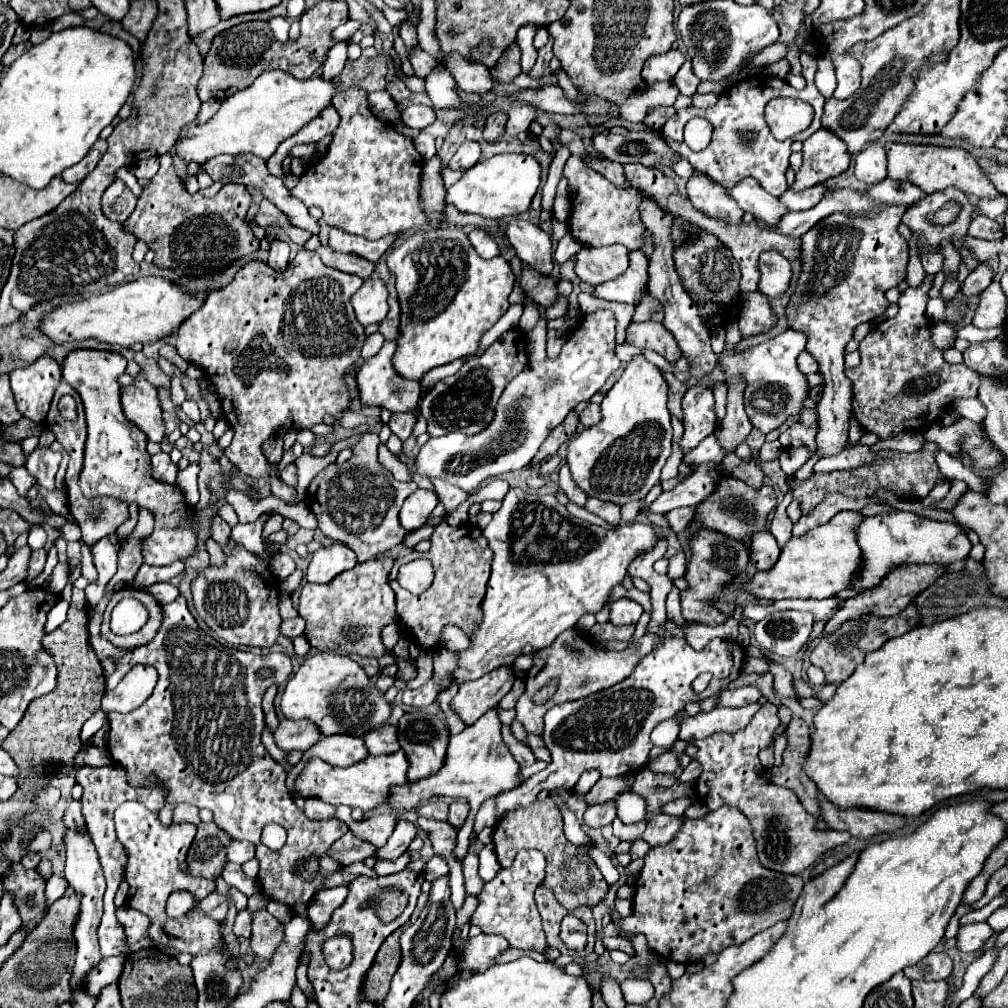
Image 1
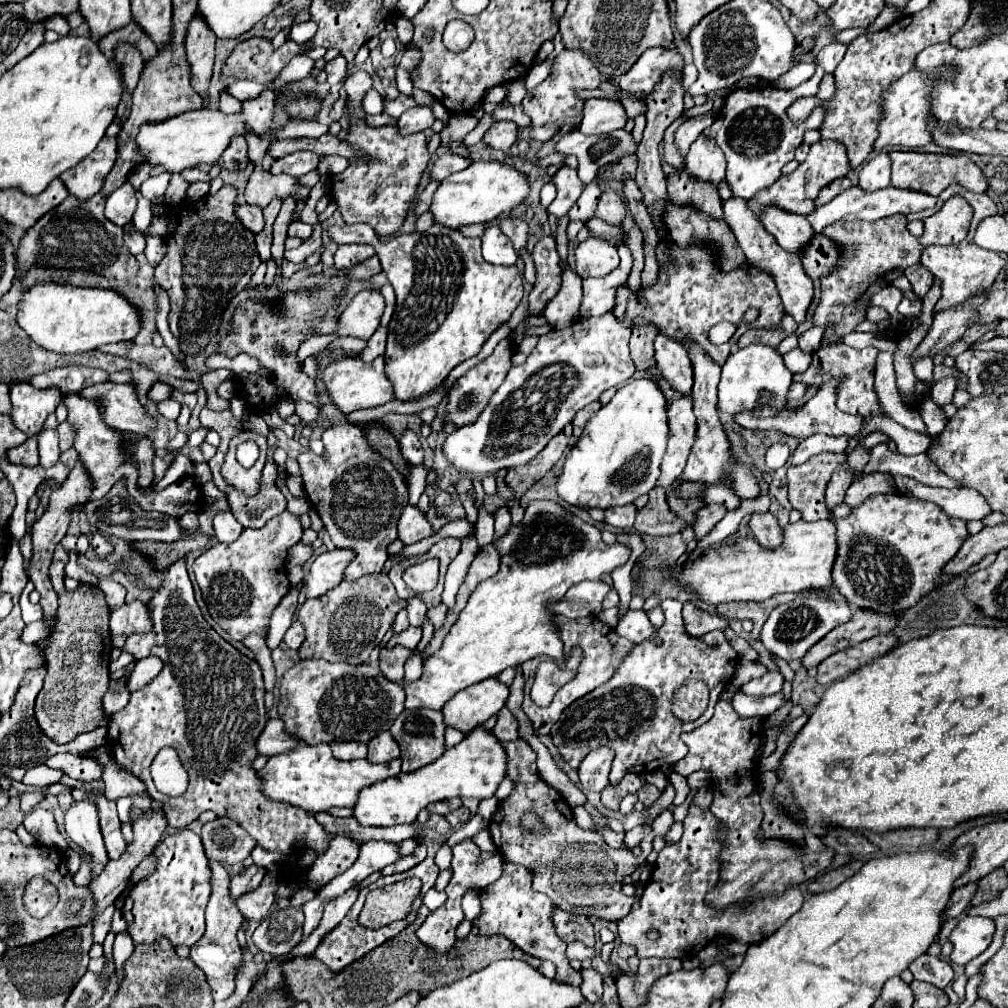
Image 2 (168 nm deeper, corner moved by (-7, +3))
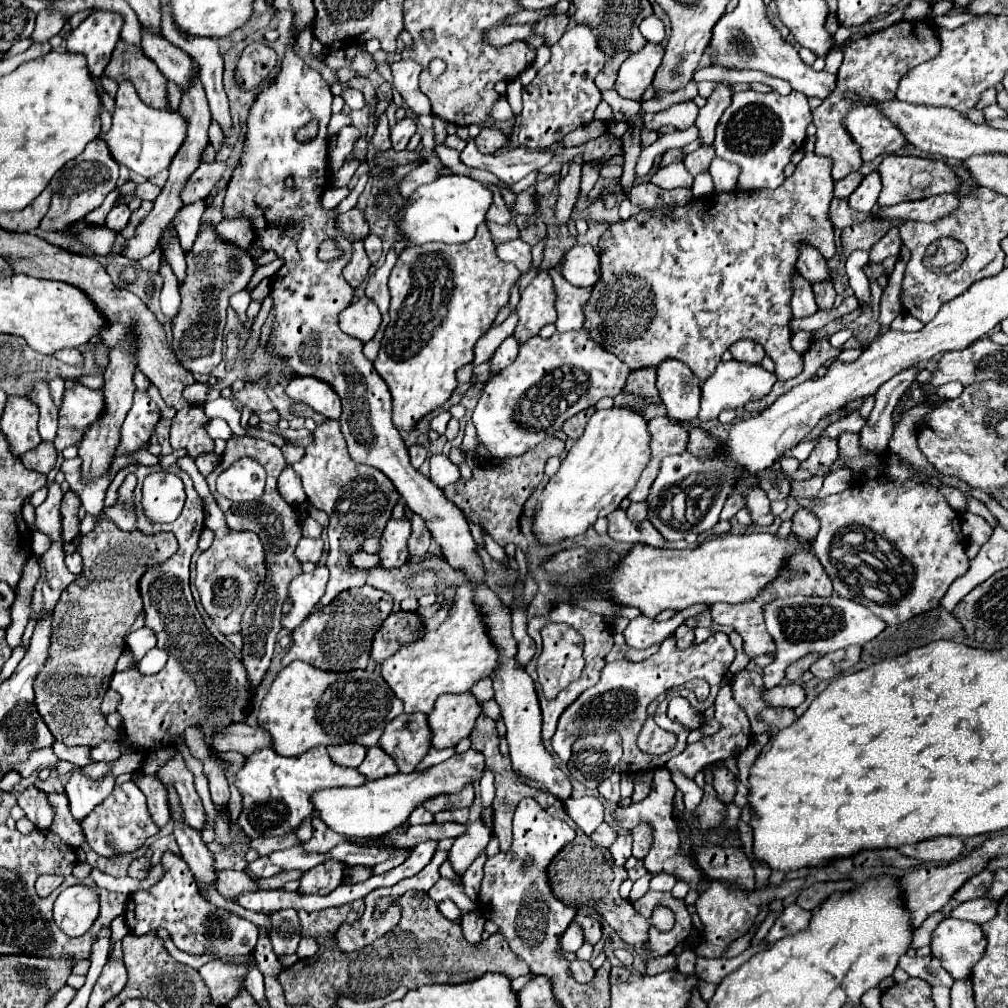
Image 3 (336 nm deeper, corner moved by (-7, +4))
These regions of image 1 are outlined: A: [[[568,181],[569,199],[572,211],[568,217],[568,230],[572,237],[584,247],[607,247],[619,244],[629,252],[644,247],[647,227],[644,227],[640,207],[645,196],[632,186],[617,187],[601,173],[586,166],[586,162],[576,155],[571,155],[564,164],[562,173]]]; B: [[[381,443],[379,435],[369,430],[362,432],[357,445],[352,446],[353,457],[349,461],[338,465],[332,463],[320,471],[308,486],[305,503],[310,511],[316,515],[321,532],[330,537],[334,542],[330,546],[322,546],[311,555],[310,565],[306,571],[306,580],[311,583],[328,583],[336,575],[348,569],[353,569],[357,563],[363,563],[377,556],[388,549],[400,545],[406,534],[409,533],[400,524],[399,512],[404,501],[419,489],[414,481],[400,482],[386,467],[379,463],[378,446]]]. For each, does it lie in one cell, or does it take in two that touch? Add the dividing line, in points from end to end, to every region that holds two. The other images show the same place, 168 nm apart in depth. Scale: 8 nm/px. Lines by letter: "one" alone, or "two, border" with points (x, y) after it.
A: one
B: two, border (334, 542), (343, 542), (355, 554), (357, 562)

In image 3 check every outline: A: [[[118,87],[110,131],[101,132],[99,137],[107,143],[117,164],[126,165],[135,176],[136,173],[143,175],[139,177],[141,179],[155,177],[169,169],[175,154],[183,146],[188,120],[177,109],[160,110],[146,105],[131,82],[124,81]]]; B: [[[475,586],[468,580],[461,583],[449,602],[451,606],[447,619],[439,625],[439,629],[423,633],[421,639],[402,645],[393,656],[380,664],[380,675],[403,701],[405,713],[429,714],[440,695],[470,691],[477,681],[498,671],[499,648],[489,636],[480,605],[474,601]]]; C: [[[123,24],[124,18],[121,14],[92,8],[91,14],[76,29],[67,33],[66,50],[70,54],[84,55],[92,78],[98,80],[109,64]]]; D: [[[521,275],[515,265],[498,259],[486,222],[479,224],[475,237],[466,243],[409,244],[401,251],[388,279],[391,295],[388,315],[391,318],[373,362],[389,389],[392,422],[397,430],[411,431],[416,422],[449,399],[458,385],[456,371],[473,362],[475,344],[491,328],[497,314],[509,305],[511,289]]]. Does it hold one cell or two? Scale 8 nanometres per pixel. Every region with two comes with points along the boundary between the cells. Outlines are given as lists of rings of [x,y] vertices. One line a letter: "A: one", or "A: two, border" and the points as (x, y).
A: one
B: one
C: one
D: one

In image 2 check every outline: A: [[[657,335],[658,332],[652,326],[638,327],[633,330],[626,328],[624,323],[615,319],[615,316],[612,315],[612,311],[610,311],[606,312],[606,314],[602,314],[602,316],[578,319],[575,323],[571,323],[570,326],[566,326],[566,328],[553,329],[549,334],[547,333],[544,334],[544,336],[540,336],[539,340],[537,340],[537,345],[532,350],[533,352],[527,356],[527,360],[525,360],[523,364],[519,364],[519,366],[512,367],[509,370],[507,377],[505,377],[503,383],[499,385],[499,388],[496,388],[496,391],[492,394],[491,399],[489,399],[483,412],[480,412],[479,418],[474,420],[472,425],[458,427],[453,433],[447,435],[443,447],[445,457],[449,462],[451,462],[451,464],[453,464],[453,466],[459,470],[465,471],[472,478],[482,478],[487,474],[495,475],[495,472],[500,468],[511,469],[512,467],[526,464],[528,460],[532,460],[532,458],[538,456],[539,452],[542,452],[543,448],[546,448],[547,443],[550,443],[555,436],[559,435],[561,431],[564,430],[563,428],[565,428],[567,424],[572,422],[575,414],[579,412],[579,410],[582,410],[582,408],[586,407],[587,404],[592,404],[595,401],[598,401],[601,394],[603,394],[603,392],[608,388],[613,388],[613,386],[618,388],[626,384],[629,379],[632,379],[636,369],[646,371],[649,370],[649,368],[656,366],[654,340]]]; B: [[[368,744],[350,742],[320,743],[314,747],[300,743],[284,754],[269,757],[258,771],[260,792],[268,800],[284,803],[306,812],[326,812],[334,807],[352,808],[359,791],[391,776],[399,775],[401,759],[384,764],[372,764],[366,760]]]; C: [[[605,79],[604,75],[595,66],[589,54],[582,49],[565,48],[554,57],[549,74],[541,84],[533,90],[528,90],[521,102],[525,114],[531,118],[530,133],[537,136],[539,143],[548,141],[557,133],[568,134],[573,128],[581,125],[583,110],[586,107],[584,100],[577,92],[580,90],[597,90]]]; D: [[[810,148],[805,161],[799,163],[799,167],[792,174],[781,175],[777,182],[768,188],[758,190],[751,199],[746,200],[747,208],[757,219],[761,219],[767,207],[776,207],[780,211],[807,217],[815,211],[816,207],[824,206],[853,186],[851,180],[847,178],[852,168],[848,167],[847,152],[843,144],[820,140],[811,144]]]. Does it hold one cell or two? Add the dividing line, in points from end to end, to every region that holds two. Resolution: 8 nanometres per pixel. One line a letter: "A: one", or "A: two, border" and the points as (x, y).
A: two, border (632, 330), (629, 336), (628, 348), (631, 362), (635, 369)
B: two, border (330, 743), (330, 750), (336, 759), (365, 759)
C: one
D: two, border (846, 176), (836, 177), (828, 183), (816, 196), (813, 203), (815, 207)

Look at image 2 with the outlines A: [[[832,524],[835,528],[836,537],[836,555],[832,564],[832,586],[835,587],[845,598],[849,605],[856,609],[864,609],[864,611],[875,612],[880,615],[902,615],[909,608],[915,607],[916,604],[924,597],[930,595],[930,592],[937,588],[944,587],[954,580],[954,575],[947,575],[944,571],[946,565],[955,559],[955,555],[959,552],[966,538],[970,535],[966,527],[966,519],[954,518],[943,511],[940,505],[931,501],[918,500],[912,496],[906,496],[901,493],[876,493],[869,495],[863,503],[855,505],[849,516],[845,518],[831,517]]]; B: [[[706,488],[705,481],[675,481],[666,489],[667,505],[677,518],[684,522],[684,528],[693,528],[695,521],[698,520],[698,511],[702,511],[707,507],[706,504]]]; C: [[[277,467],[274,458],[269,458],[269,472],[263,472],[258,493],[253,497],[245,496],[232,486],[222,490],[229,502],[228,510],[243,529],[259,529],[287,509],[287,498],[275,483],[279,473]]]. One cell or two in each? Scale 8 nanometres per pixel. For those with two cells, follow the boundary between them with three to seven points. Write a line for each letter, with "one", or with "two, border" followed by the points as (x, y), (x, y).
A: one
B: one
C: one

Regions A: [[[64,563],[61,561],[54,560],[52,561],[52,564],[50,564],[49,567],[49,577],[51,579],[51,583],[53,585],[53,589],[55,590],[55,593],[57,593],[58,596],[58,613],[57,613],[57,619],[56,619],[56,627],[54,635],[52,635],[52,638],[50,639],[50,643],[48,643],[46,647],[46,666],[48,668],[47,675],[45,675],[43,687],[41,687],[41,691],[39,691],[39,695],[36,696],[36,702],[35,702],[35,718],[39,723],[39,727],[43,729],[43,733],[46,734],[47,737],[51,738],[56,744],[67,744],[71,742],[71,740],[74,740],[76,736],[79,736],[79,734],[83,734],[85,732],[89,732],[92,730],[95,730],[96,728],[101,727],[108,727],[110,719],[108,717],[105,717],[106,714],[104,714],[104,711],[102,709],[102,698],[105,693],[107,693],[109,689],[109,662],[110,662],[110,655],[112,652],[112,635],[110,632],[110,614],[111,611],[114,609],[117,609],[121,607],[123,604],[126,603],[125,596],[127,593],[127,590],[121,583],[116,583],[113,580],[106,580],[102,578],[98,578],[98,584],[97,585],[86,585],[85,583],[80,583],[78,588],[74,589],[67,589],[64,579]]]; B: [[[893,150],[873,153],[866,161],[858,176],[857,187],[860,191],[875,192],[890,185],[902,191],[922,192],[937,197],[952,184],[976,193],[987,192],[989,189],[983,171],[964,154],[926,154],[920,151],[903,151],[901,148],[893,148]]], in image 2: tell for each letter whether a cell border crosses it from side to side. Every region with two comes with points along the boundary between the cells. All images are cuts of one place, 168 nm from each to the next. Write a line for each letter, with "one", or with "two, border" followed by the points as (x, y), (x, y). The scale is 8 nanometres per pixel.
A: two, border (98, 585), (104, 595), (106, 604), (111, 610)
B: two, border (888, 151), (890, 168), (890, 184)

